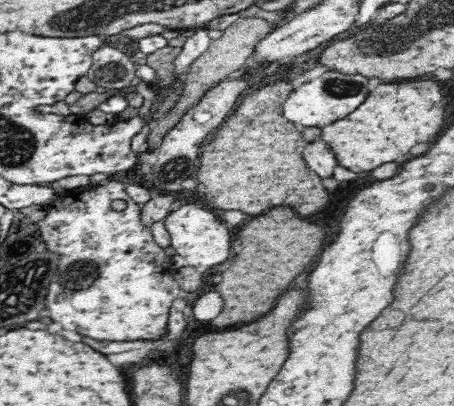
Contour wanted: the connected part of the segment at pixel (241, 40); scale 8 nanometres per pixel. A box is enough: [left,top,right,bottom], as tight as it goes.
[147,17,275,151]

